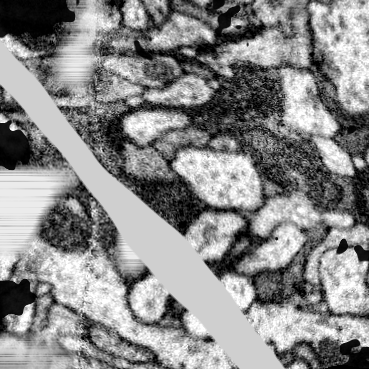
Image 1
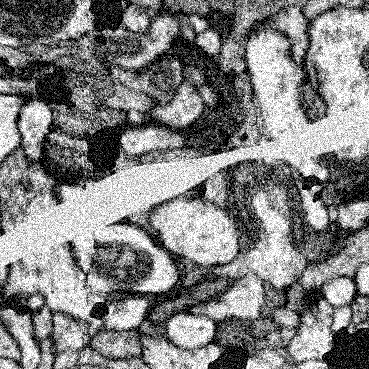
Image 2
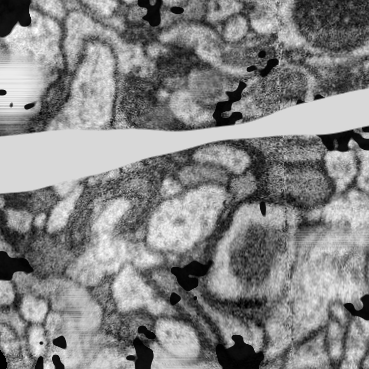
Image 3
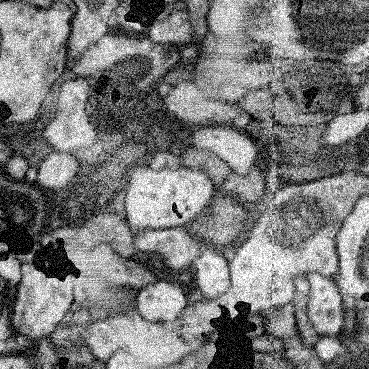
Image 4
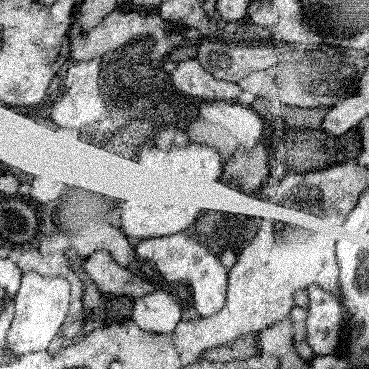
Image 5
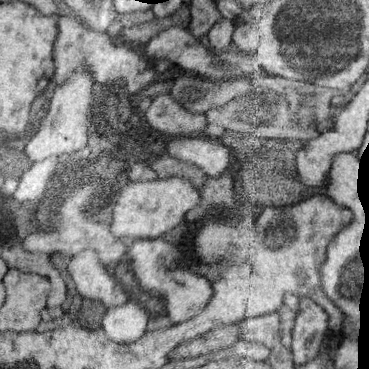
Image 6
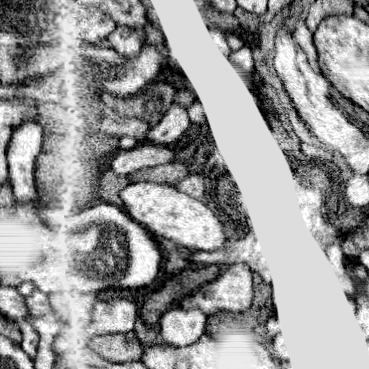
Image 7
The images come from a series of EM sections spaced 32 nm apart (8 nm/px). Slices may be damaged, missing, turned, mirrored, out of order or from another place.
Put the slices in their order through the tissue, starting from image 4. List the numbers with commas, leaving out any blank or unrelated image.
4, 5, 1, 6, 3, 2, 7

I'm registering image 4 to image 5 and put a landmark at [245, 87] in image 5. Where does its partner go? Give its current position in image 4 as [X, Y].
[237, 107]

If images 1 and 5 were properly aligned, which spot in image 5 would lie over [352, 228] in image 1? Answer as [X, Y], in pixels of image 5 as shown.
[42, 253]

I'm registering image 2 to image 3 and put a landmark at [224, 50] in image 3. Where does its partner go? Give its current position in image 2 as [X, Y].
[146, 39]

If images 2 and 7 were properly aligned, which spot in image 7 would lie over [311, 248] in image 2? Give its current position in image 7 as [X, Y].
[346, 221]

